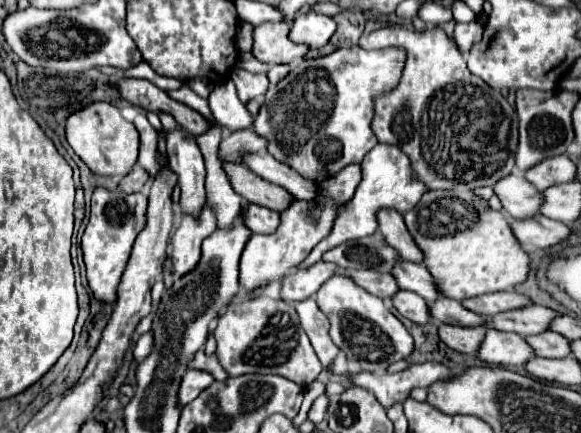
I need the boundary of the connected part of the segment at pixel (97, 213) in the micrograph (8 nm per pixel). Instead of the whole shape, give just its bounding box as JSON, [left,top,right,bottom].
[81,188,147,302]

